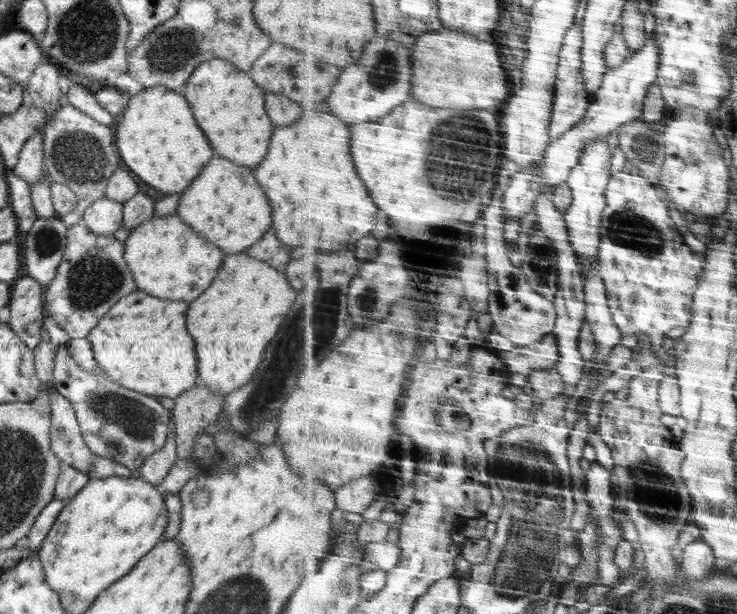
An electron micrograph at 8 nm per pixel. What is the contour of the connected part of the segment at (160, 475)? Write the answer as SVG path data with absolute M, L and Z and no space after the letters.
M170 415L168 422L169 435L166 444L160 450L151 454L139 468L141 478L154 486L161 484L177 458L175 434L173 434L175 426L171 421L172 419L173 416Z

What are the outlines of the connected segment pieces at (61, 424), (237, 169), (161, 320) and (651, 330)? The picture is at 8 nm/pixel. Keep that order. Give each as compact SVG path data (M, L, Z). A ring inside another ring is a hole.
M54 386L46 389L50 399L50 446L51 451L61 460L63 465L71 466L78 472L83 472L90 479L100 479L108 477L130 476L130 469L115 460L94 454L81 435L81 430L76 418L76 413L72 403L65 396L62 396Z
M224 158L210 160L210 164L202 170L202 174L198 174L198 178L194 178L194 182L191 182L183 191L176 212L194 229L194 232L216 245L224 254L236 254L250 248L262 238L262 234L272 224L272 208L266 200L266 194L260 190L260 184L252 176L252 169L234 165L234 162L224 160Z
M141 290L127 294L88 333L94 358L116 384L152 397L175 399L199 383L195 342L186 326L186 302L150 296Z
M633 163L612 177L606 194L607 207L603 220L603 239L600 249L602 277L609 289L609 303L613 317L624 336L654 334L652 344L659 348L666 334L678 326L685 330L693 322L693 306L702 274L706 274L709 259L706 252L692 250L672 218L670 206L660 198L656 183L646 177Z

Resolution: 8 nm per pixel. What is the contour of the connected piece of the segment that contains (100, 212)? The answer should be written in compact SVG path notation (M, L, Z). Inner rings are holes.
M104 196L86 208L82 223L94 234L113 234L123 226L123 208L124 204Z

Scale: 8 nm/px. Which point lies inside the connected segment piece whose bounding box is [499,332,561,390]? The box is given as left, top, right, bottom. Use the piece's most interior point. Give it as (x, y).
(546, 354)

